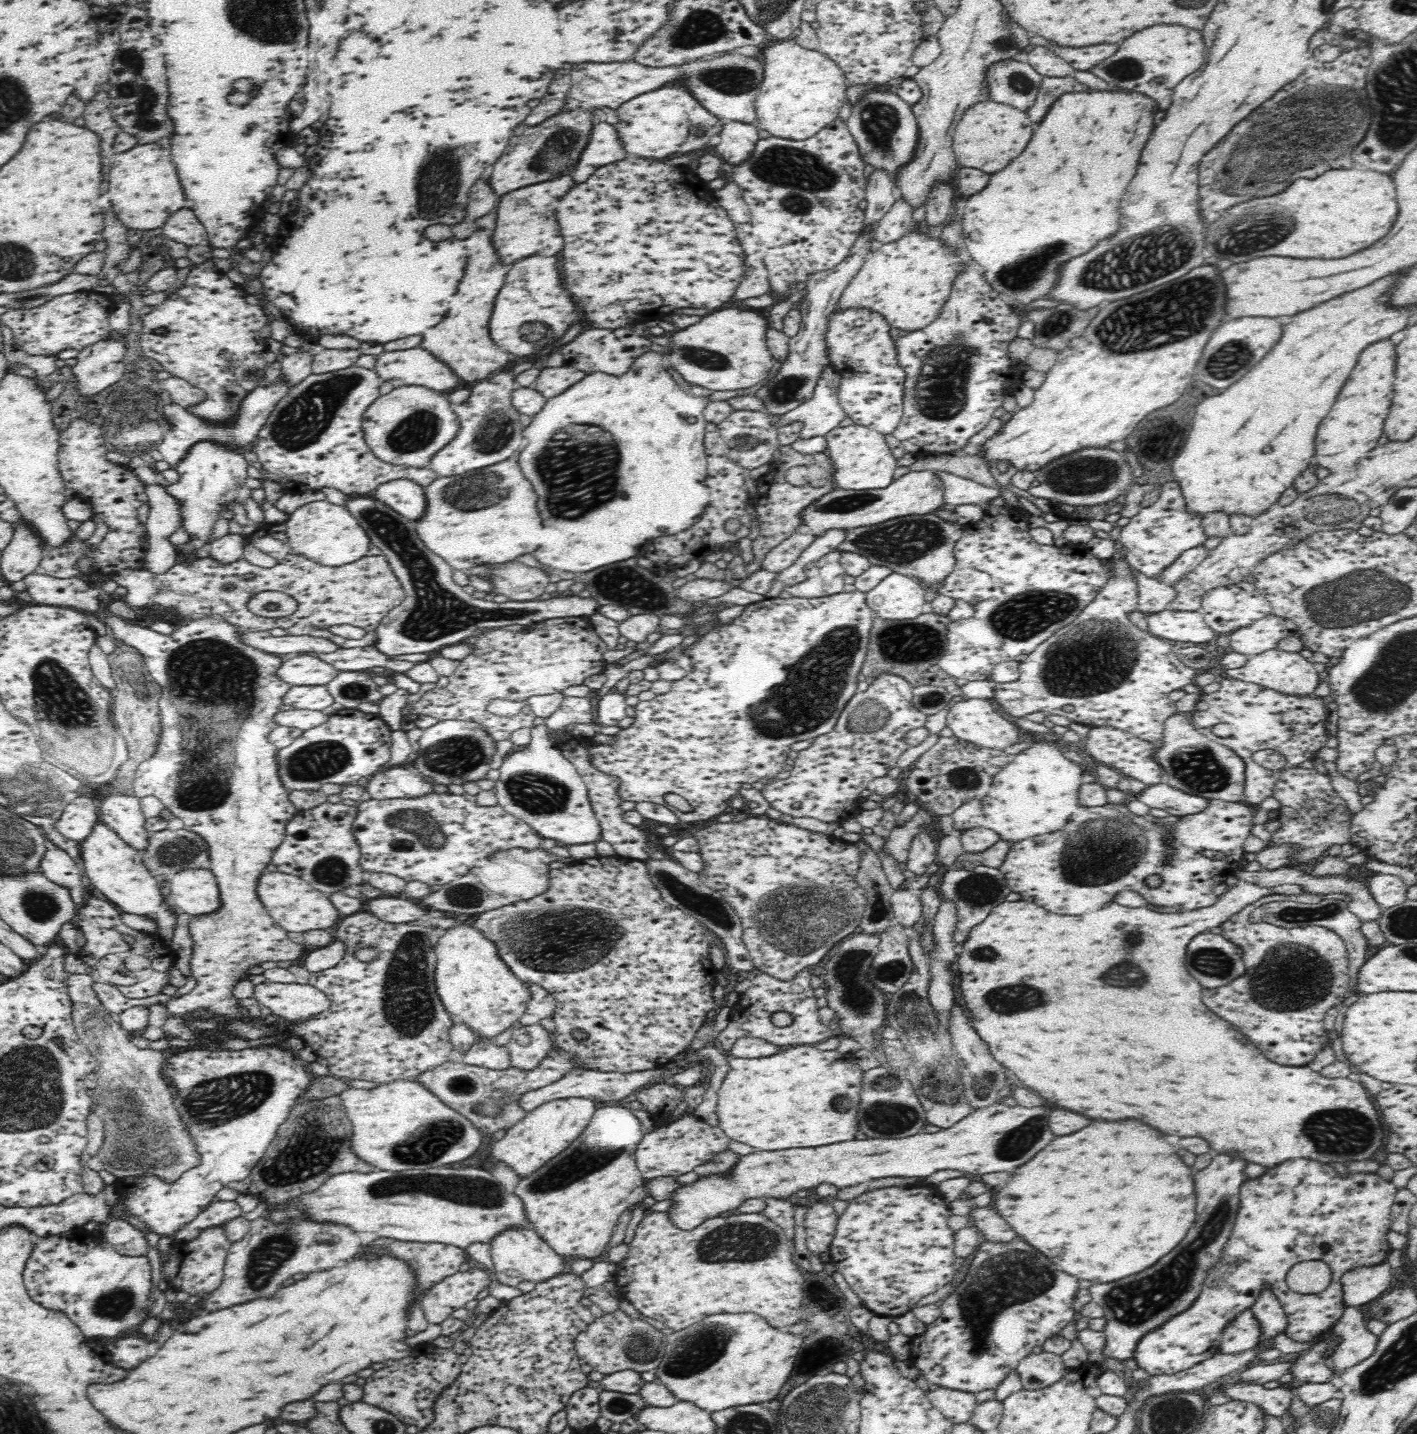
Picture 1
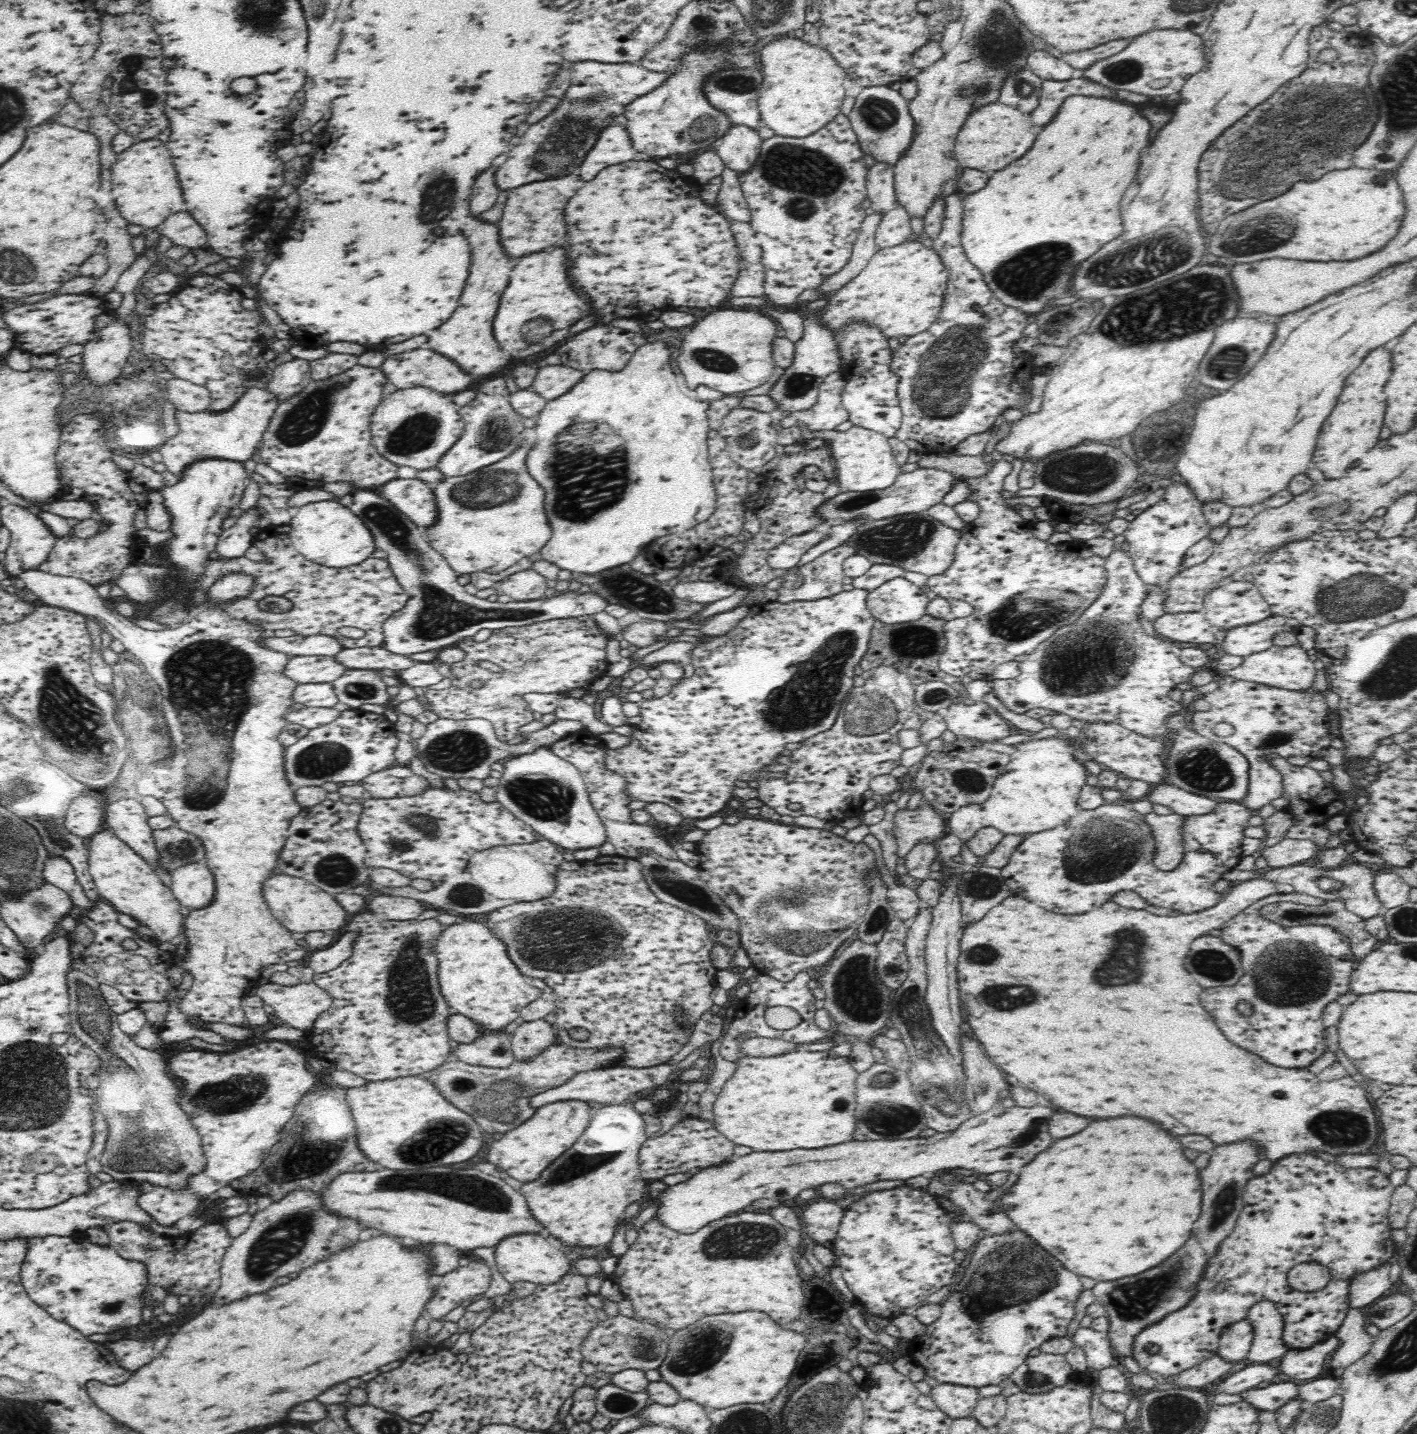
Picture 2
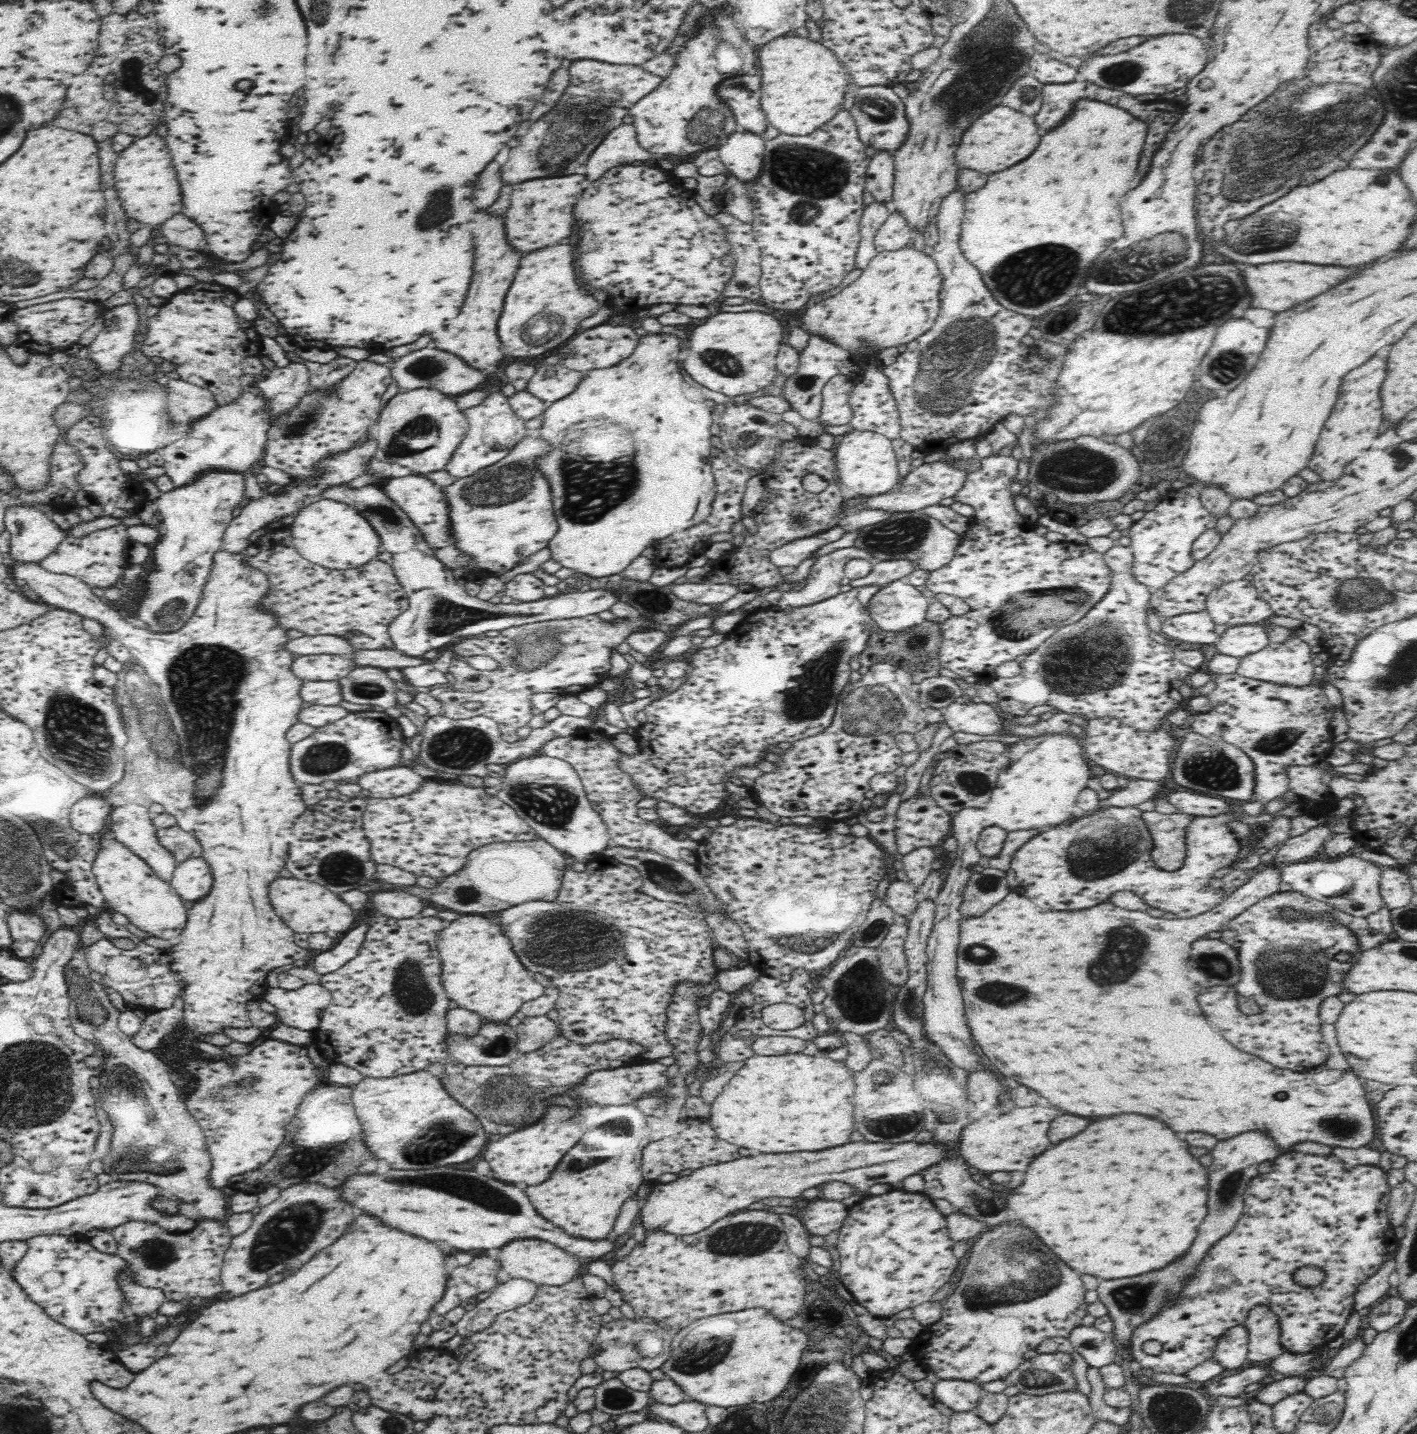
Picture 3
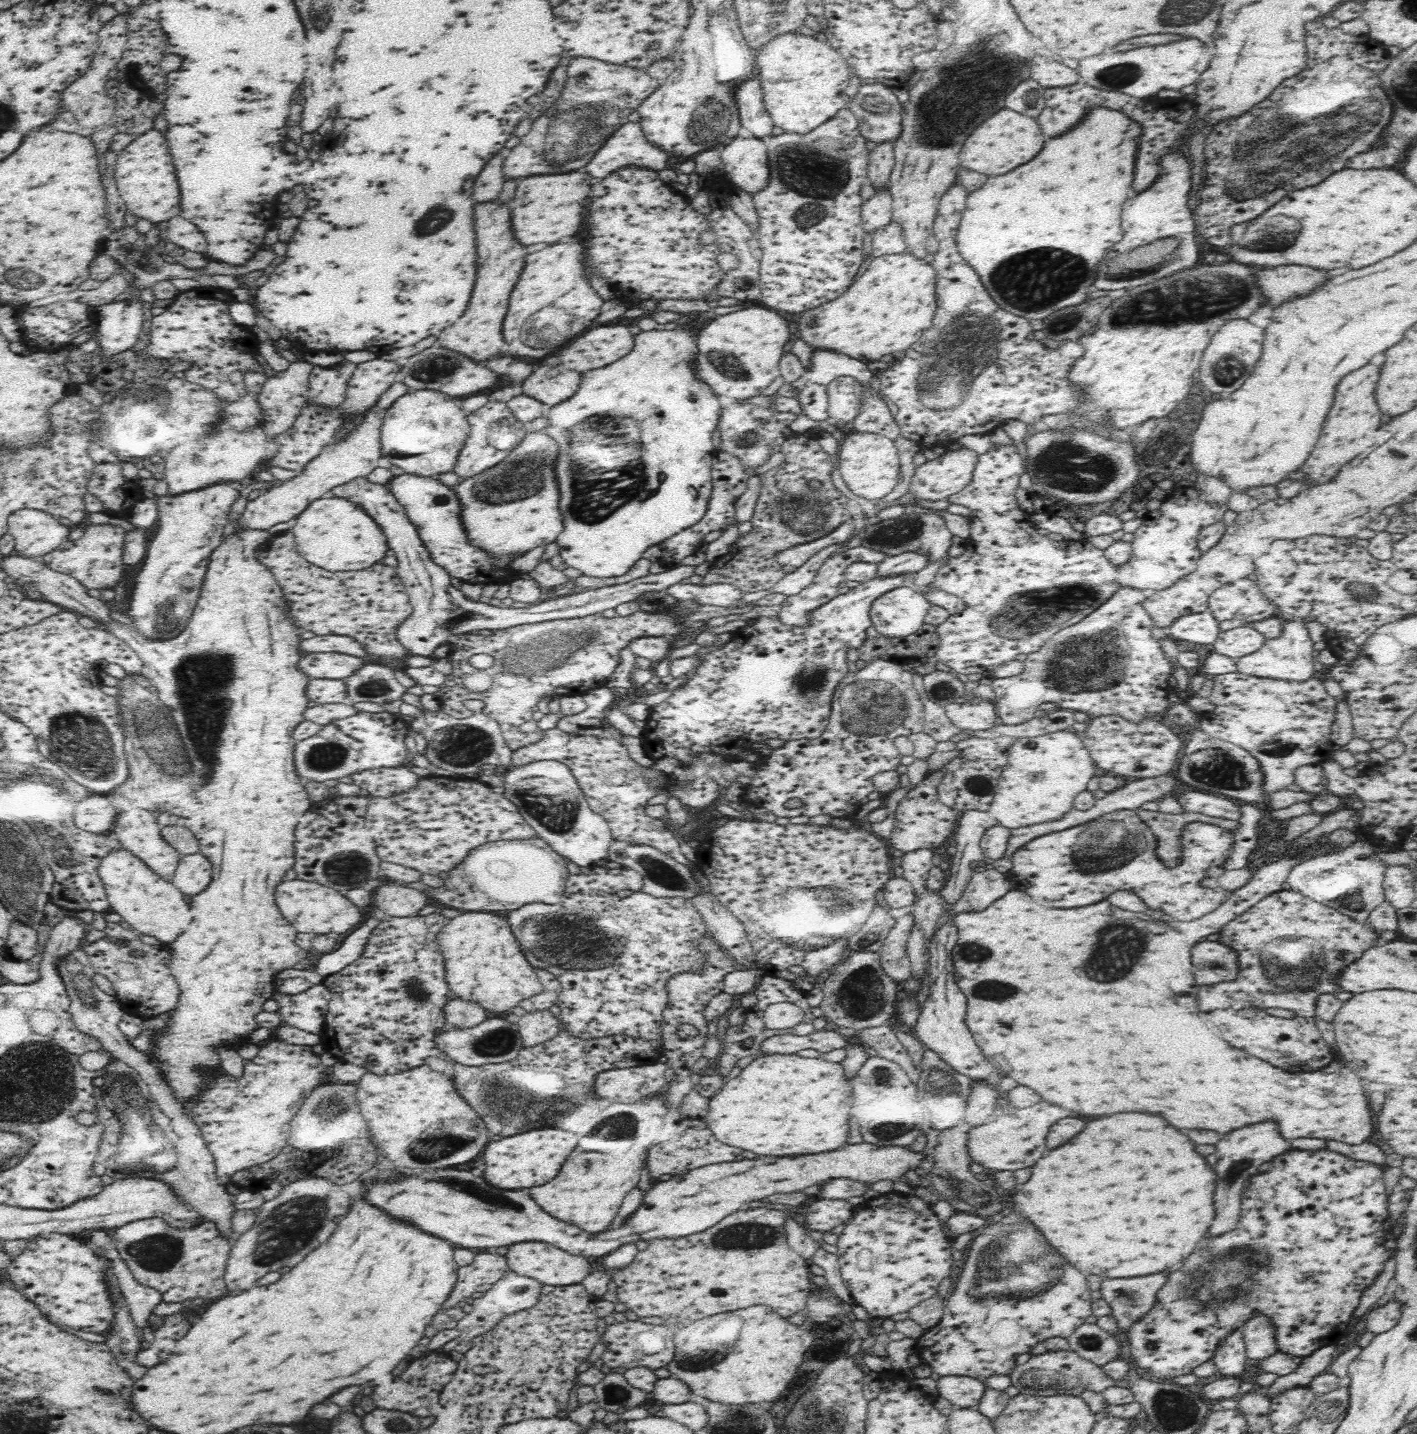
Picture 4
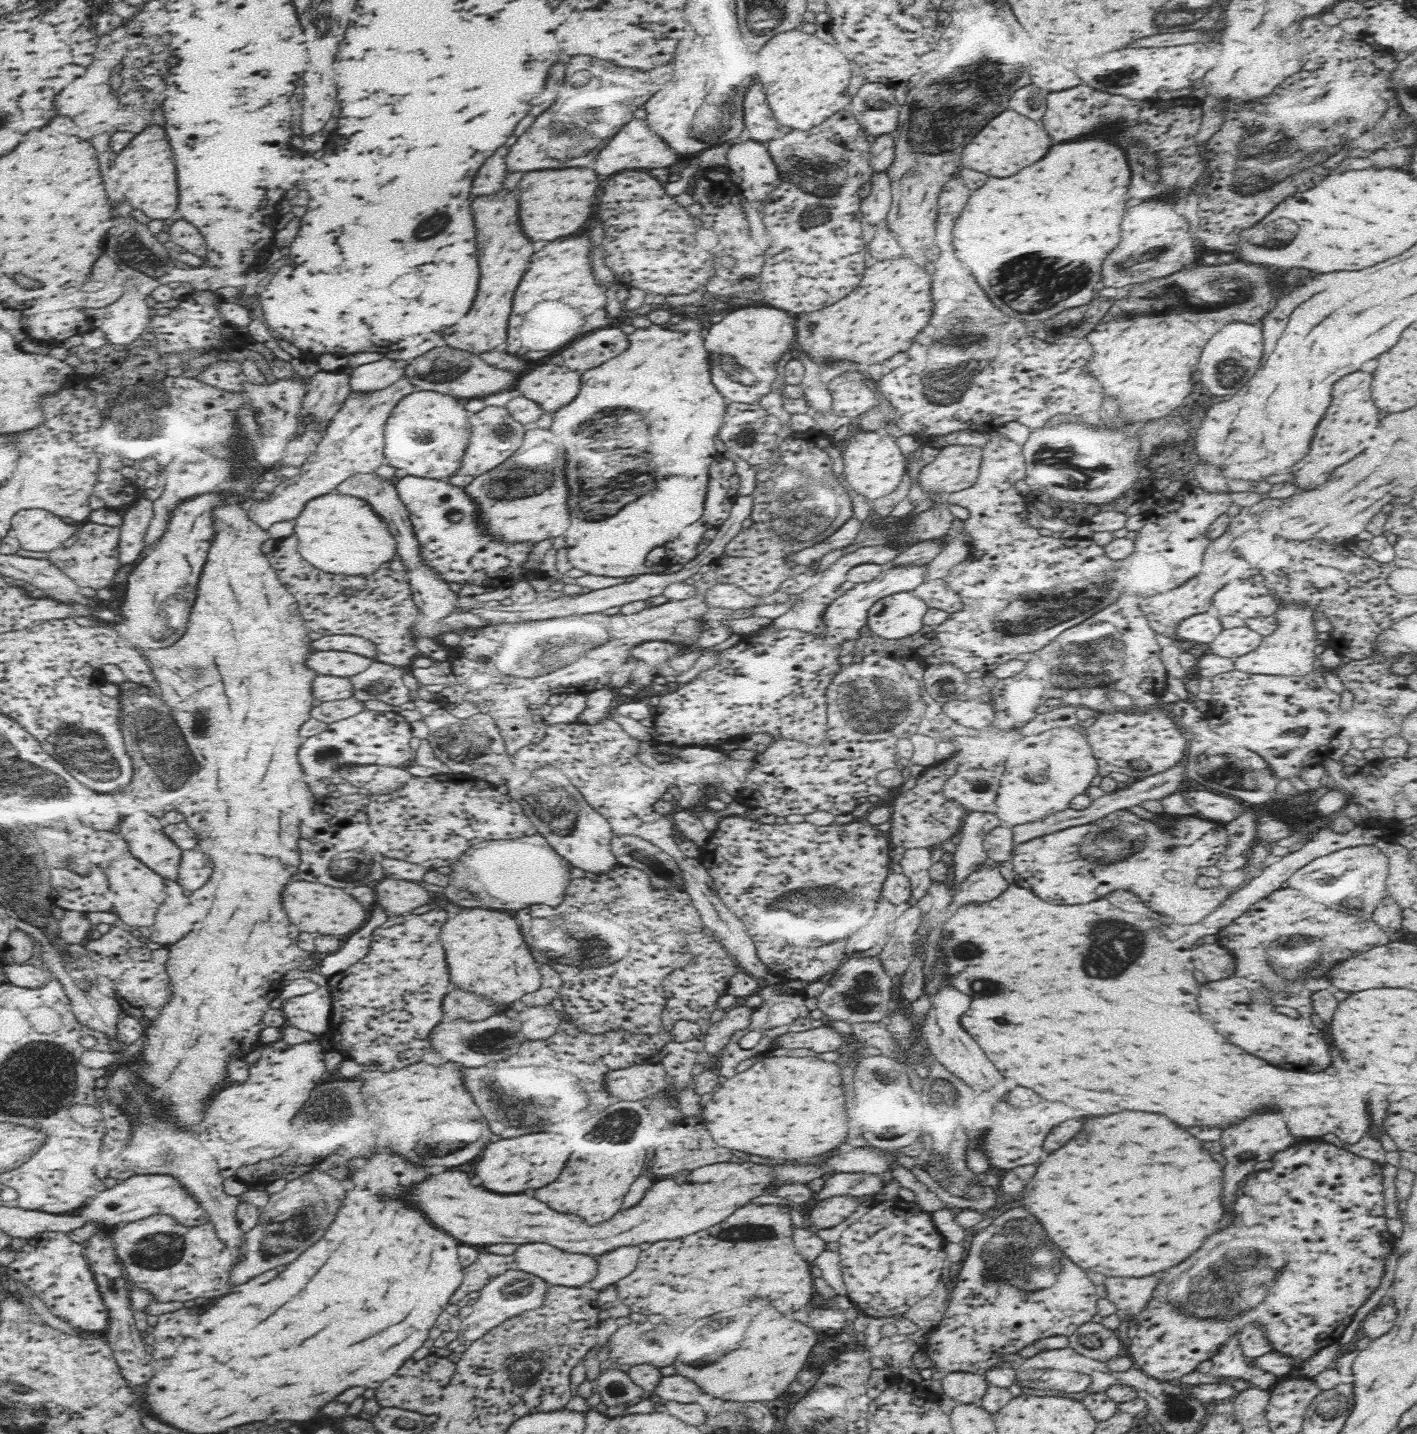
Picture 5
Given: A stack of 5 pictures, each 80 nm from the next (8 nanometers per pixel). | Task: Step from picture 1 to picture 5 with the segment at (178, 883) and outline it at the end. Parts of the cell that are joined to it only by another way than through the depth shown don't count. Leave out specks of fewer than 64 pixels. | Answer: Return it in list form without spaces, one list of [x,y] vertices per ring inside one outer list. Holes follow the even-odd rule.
[[[198,846],[191,850],[184,850],[179,864],[177,882],[186,892],[200,888],[212,872],[212,861]]]

